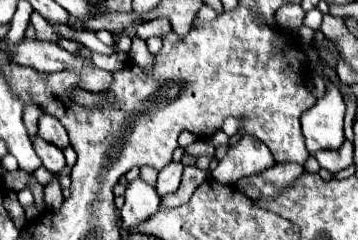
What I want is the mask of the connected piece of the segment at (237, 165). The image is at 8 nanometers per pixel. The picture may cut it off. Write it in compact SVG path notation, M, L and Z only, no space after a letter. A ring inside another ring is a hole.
M245 135L235 147L229 147L229 153L219 161L217 169L211 173L215 181L225 185L235 185L241 177L259 175L267 167L273 167L275 159L269 153L267 145Z

